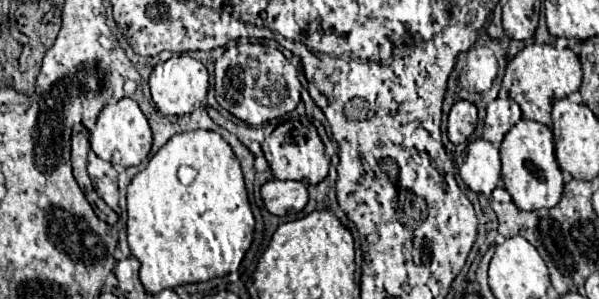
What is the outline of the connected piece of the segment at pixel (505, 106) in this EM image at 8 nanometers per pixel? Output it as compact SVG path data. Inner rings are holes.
M497 97L487 105L483 139L499 147L505 133L521 119L522 112L517 103L507 97Z

